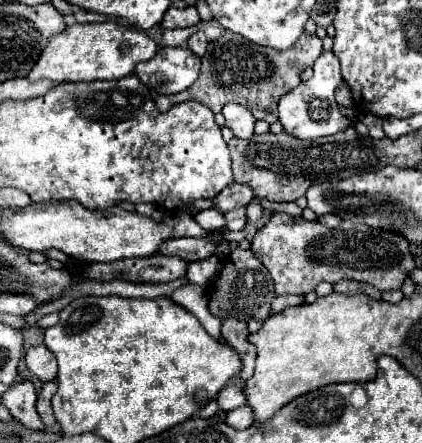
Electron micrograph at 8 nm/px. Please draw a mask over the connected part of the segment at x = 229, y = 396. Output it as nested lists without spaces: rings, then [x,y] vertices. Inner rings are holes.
[[[229,384],[225,386],[219,396],[217,396],[217,404],[219,404],[219,410],[223,412],[229,412],[229,410],[235,410],[239,406],[243,406],[247,400],[243,396],[243,386],[235,386],[235,384]]]

